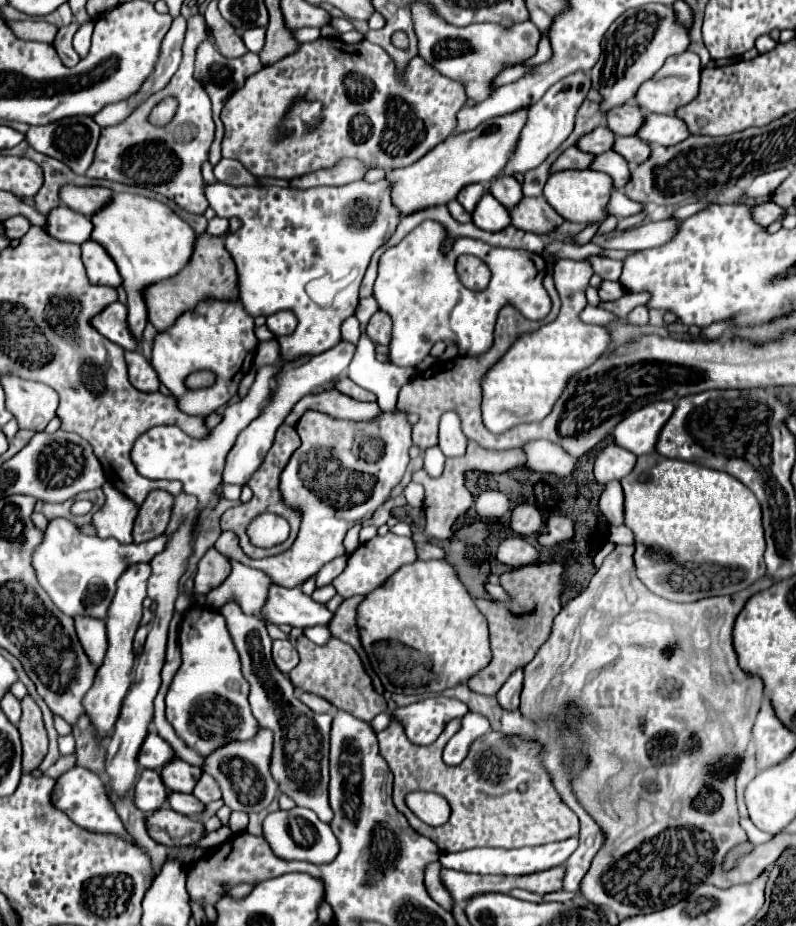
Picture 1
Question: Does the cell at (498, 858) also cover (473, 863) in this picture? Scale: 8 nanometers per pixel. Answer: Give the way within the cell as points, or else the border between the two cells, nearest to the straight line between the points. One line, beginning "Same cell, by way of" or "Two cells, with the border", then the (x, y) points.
Same cell, by way of (485, 858)

